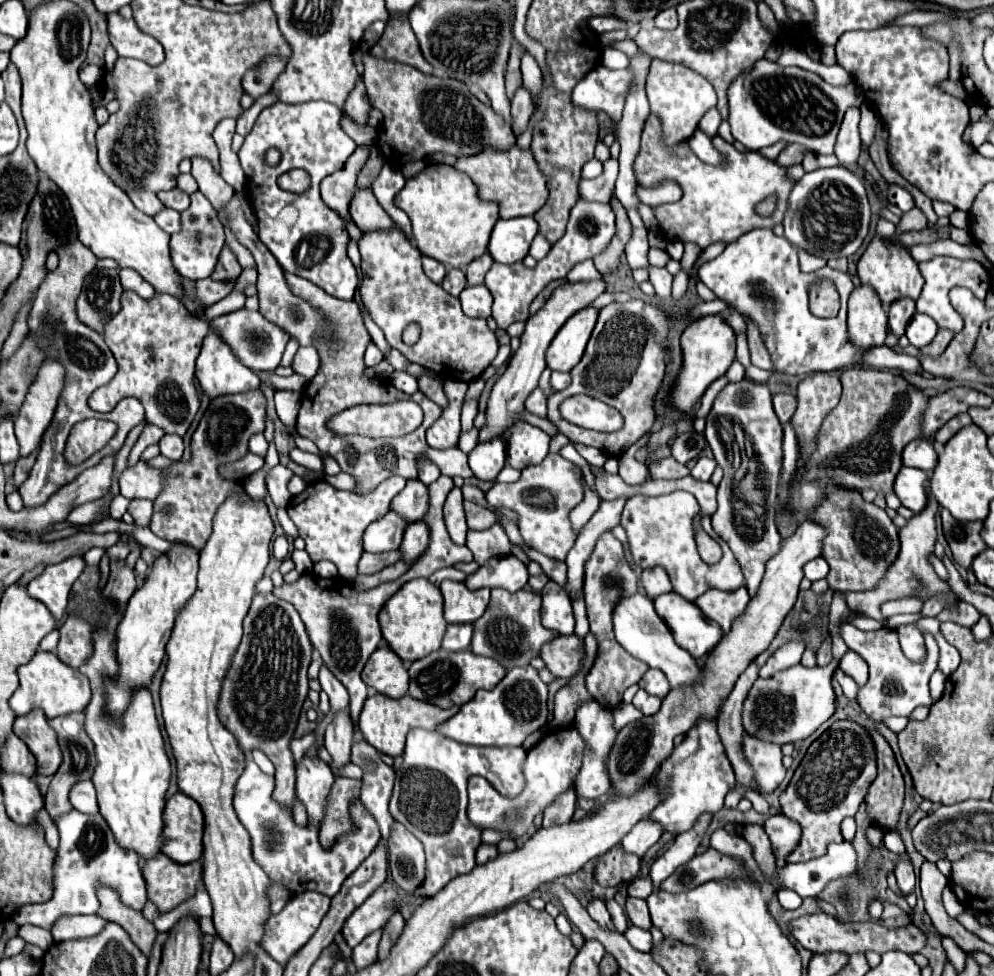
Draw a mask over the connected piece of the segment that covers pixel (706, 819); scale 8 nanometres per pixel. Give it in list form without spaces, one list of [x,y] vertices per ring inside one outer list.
[[[702,814],[698,818],[698,822],[694,824],[694,828],[678,834],[676,840],[672,842],[672,846],[654,860],[654,864],[650,866],[650,878],[654,880],[654,888],[658,888],[660,882],[666,880],[680,864],[686,864],[688,860],[692,860],[696,856],[696,850],[706,834],[710,820],[712,820],[710,814]]]

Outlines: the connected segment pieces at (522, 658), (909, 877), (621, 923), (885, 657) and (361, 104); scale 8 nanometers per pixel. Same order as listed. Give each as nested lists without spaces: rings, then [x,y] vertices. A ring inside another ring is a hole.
[[[492,590],[492,598],[486,612],[472,626],[474,626],[474,634],[472,634],[470,650],[474,654],[498,660],[506,670],[530,664],[534,656],[540,656],[540,648],[558,636],[554,630],[546,630],[542,626],[540,594],[530,590],[518,590],[514,594],[506,590]],[[508,618],[516,630],[508,630]]]
[[[900,858],[894,866],[894,876],[898,880],[898,886],[904,894],[910,894],[914,890],[914,868],[908,858]]]
[[[606,898],[606,906],[608,906],[608,912],[610,912],[610,916],[612,916],[612,922],[614,922],[614,928],[618,928],[618,932],[626,932],[628,930],[628,918],[626,918],[626,914],[624,914],[624,910],[618,906],[618,902],[612,898],[612,900],[608,900]]]
[[[842,622],[838,632],[840,632],[842,640],[846,642],[846,646],[850,650],[858,652],[870,668],[870,678],[868,678],[866,686],[858,690],[858,704],[872,720],[882,722],[888,716],[910,716],[916,706],[930,706],[932,704],[928,682],[930,682],[932,672],[938,668],[938,656],[940,656],[938,644],[932,634],[926,632],[926,644],[928,644],[926,662],[914,664],[902,654],[896,630],[882,628],[878,632],[862,632],[856,626]]]
[[[358,80],[358,84],[354,86],[354,90],[350,92],[346,104],[344,104],[344,110],[348,116],[352,116],[358,124],[366,124],[366,118],[368,118],[368,110],[370,110],[370,102],[368,102],[368,96],[366,96],[366,88],[364,88],[364,82]]]

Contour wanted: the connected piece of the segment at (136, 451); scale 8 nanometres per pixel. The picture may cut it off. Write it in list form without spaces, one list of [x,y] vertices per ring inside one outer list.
[[[147,424],[144,427],[134,447],[132,448],[129,454],[129,459],[135,458],[137,461],[139,461],[141,454],[147,448],[147,446],[151,444],[157,444],[159,440],[164,436],[164,434],[164,431],[159,427]]]

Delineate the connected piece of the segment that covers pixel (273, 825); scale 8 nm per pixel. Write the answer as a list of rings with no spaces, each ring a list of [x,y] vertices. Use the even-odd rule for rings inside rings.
[[[246,756],[244,764],[244,772],[234,786],[234,810],[250,834],[256,864],[262,866],[272,882],[286,884],[292,894],[300,894],[304,890],[314,890],[330,898],[338,894],[342,882],[362,864],[362,860],[366,860],[380,840],[380,830],[374,816],[366,812],[360,800],[354,800],[350,806],[350,820],[354,828],[338,836],[330,848],[322,848],[318,840],[318,826],[312,822],[298,826],[290,808],[272,798],[274,776],[264,774],[250,756]]]

